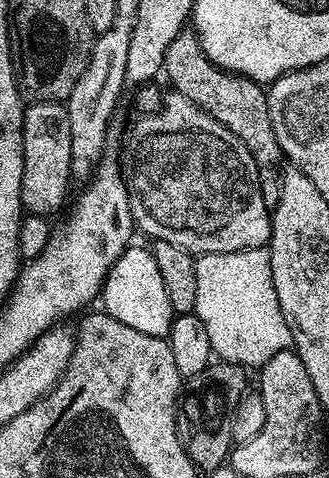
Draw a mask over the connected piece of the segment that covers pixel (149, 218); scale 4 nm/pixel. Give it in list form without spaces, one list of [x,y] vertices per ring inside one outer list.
[[[175,91],[165,92],[160,108],[143,119],[136,125],[136,158],[132,174],[126,177],[135,228],[153,242],[168,243],[196,259],[264,249],[272,239],[272,218],[262,195],[258,167],[243,143],[209,113],[190,103],[186,95]]]

